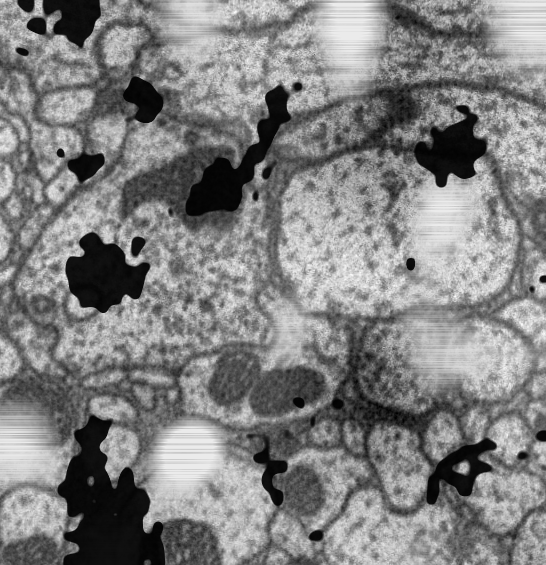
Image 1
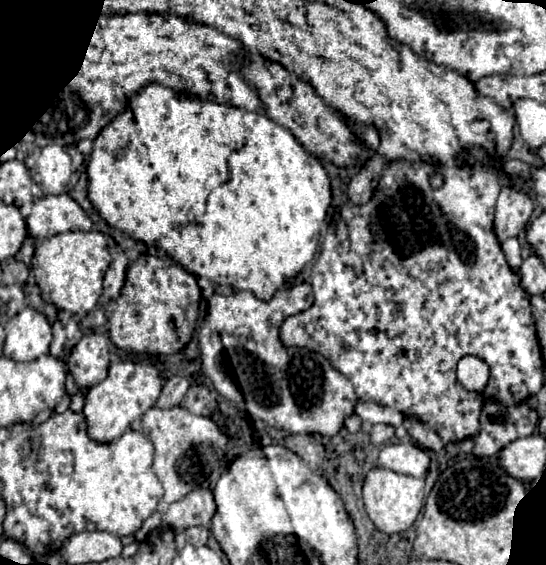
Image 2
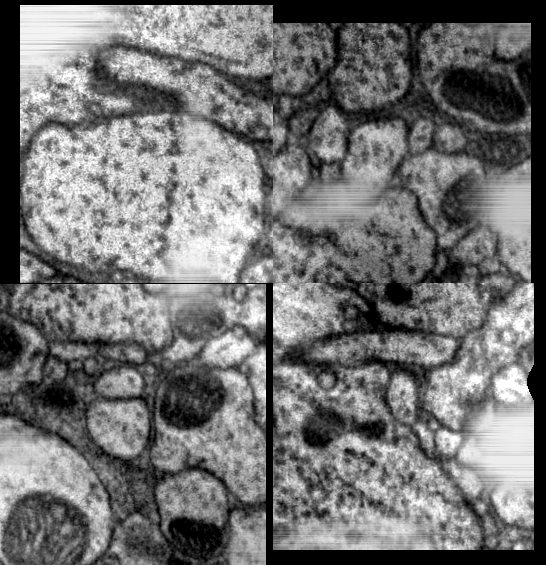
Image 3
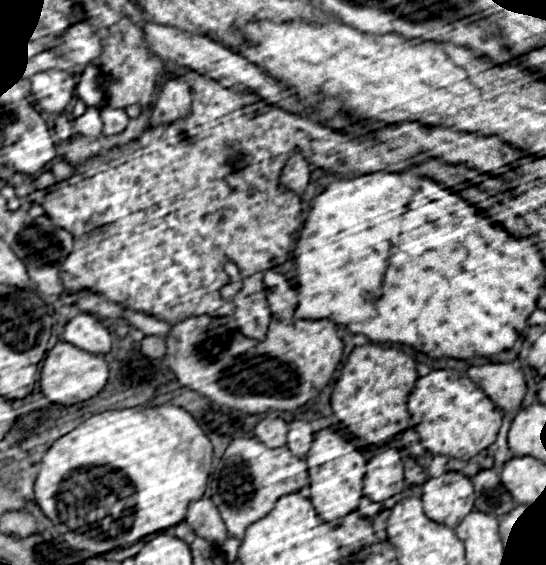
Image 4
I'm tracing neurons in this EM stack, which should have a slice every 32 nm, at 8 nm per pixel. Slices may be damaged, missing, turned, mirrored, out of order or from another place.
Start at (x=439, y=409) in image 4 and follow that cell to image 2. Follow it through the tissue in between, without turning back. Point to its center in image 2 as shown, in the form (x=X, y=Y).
(x=79, y=273)

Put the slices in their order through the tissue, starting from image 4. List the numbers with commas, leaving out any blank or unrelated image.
4, 3, 2, 1

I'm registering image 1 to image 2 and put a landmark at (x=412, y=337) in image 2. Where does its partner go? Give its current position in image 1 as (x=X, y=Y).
(x=153, y=292)

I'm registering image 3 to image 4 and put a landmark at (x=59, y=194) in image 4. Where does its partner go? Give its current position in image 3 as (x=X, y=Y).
(x=468, y=531)

